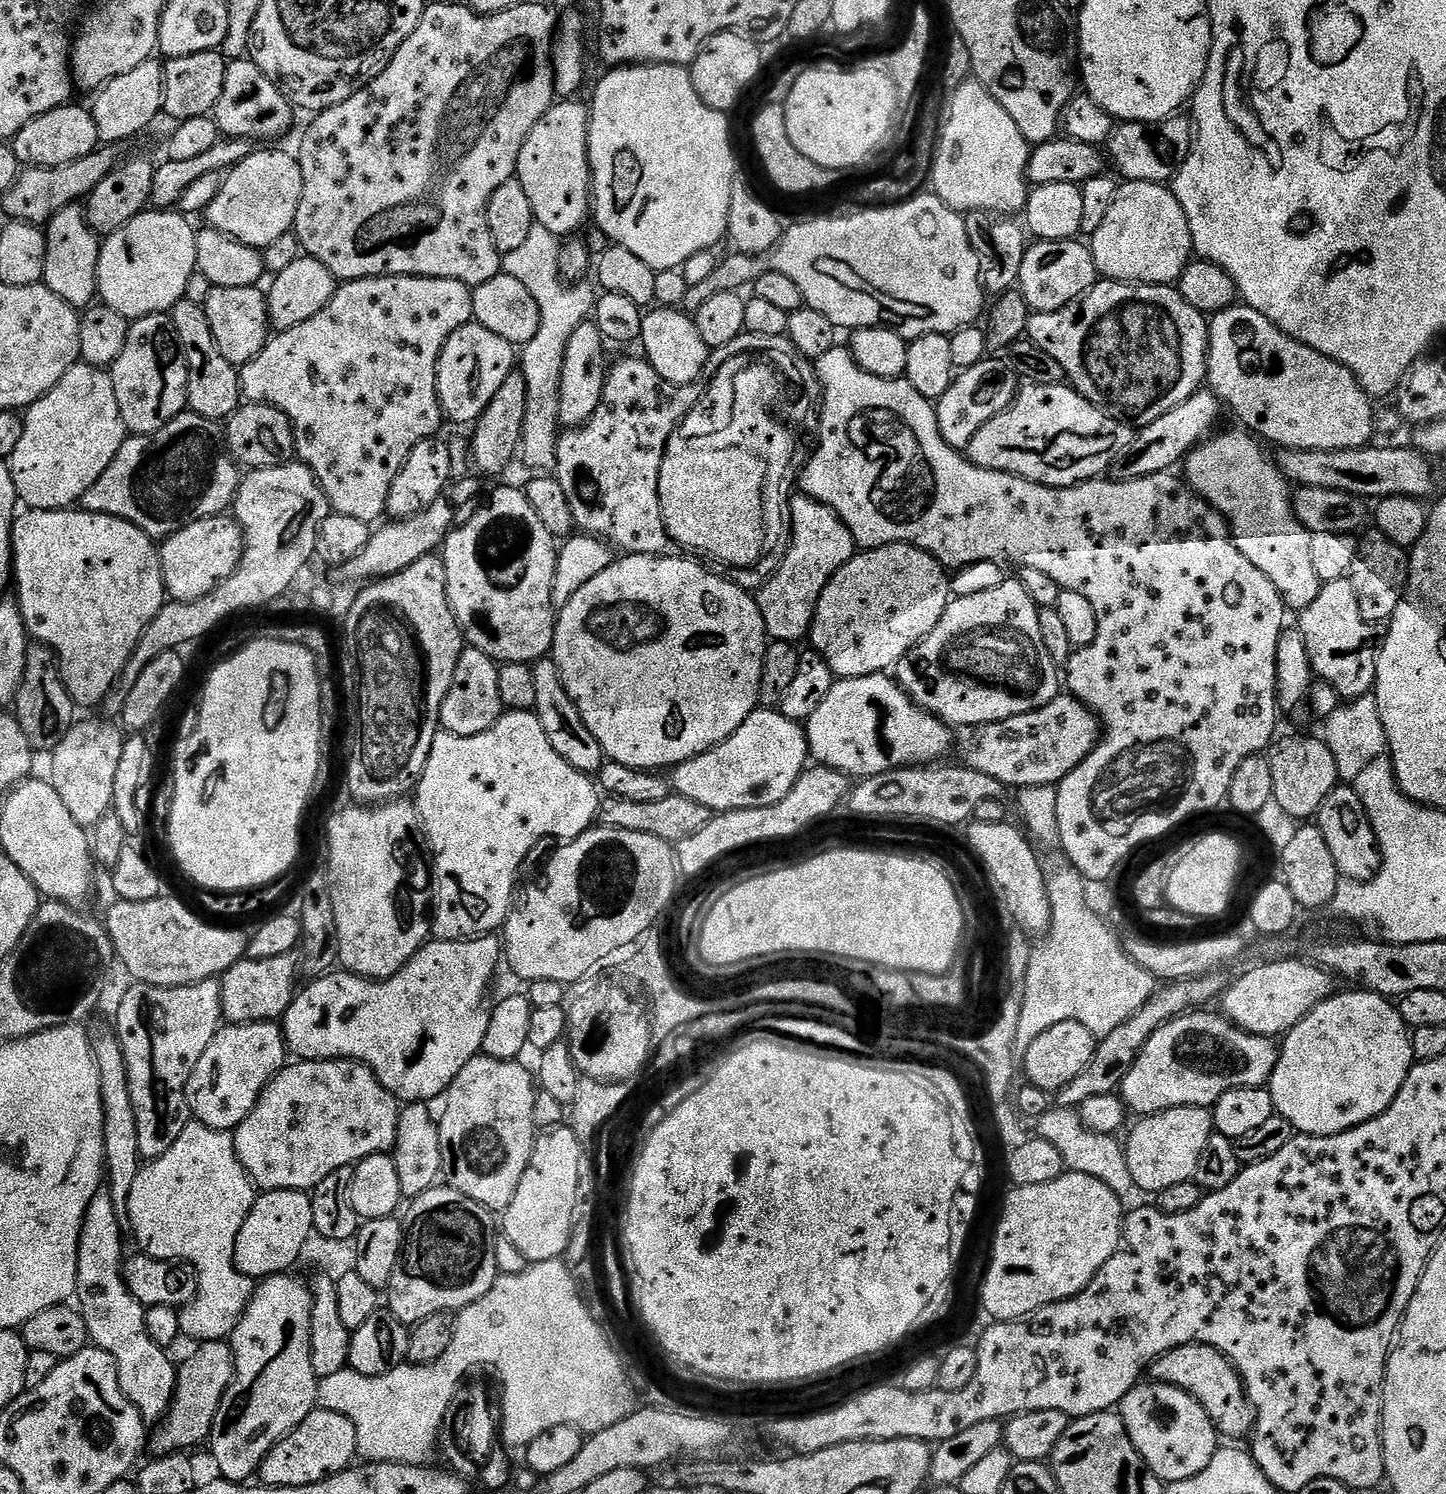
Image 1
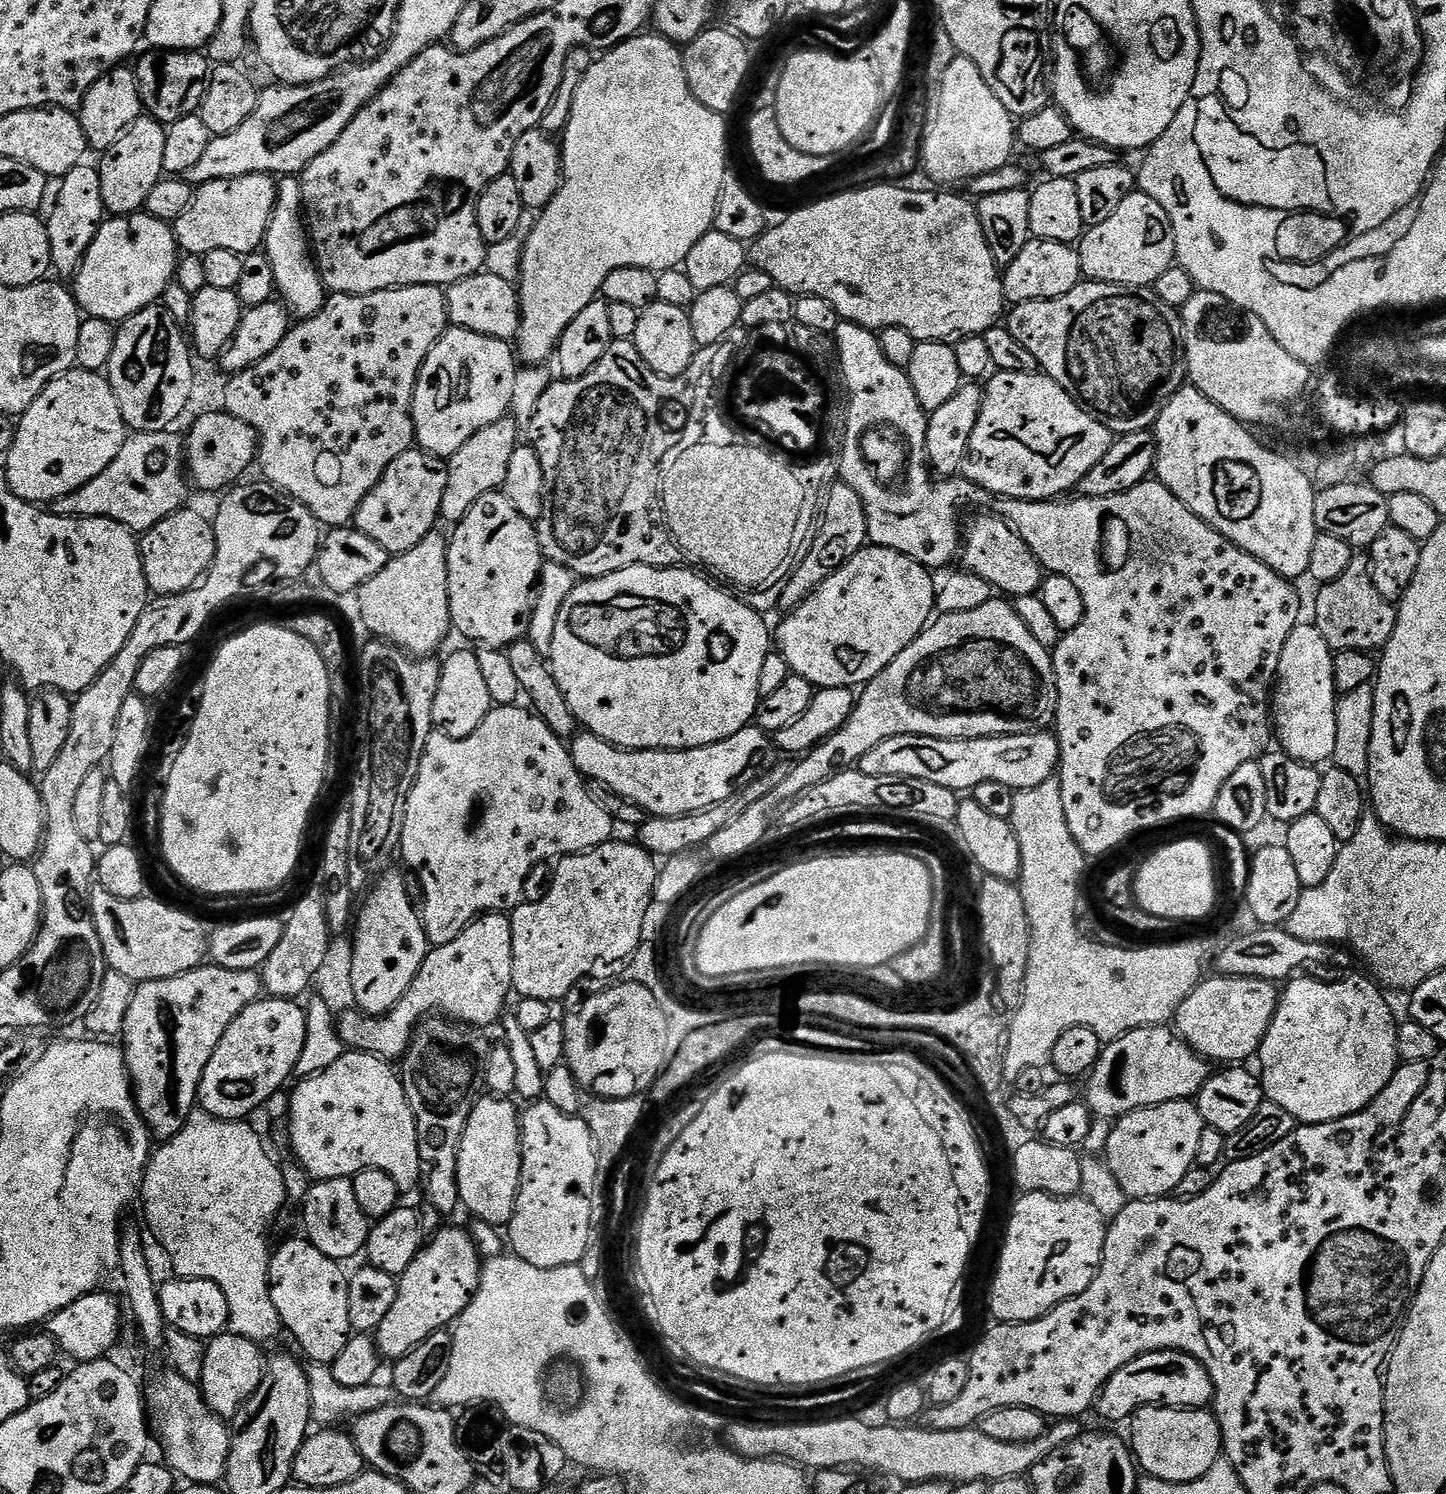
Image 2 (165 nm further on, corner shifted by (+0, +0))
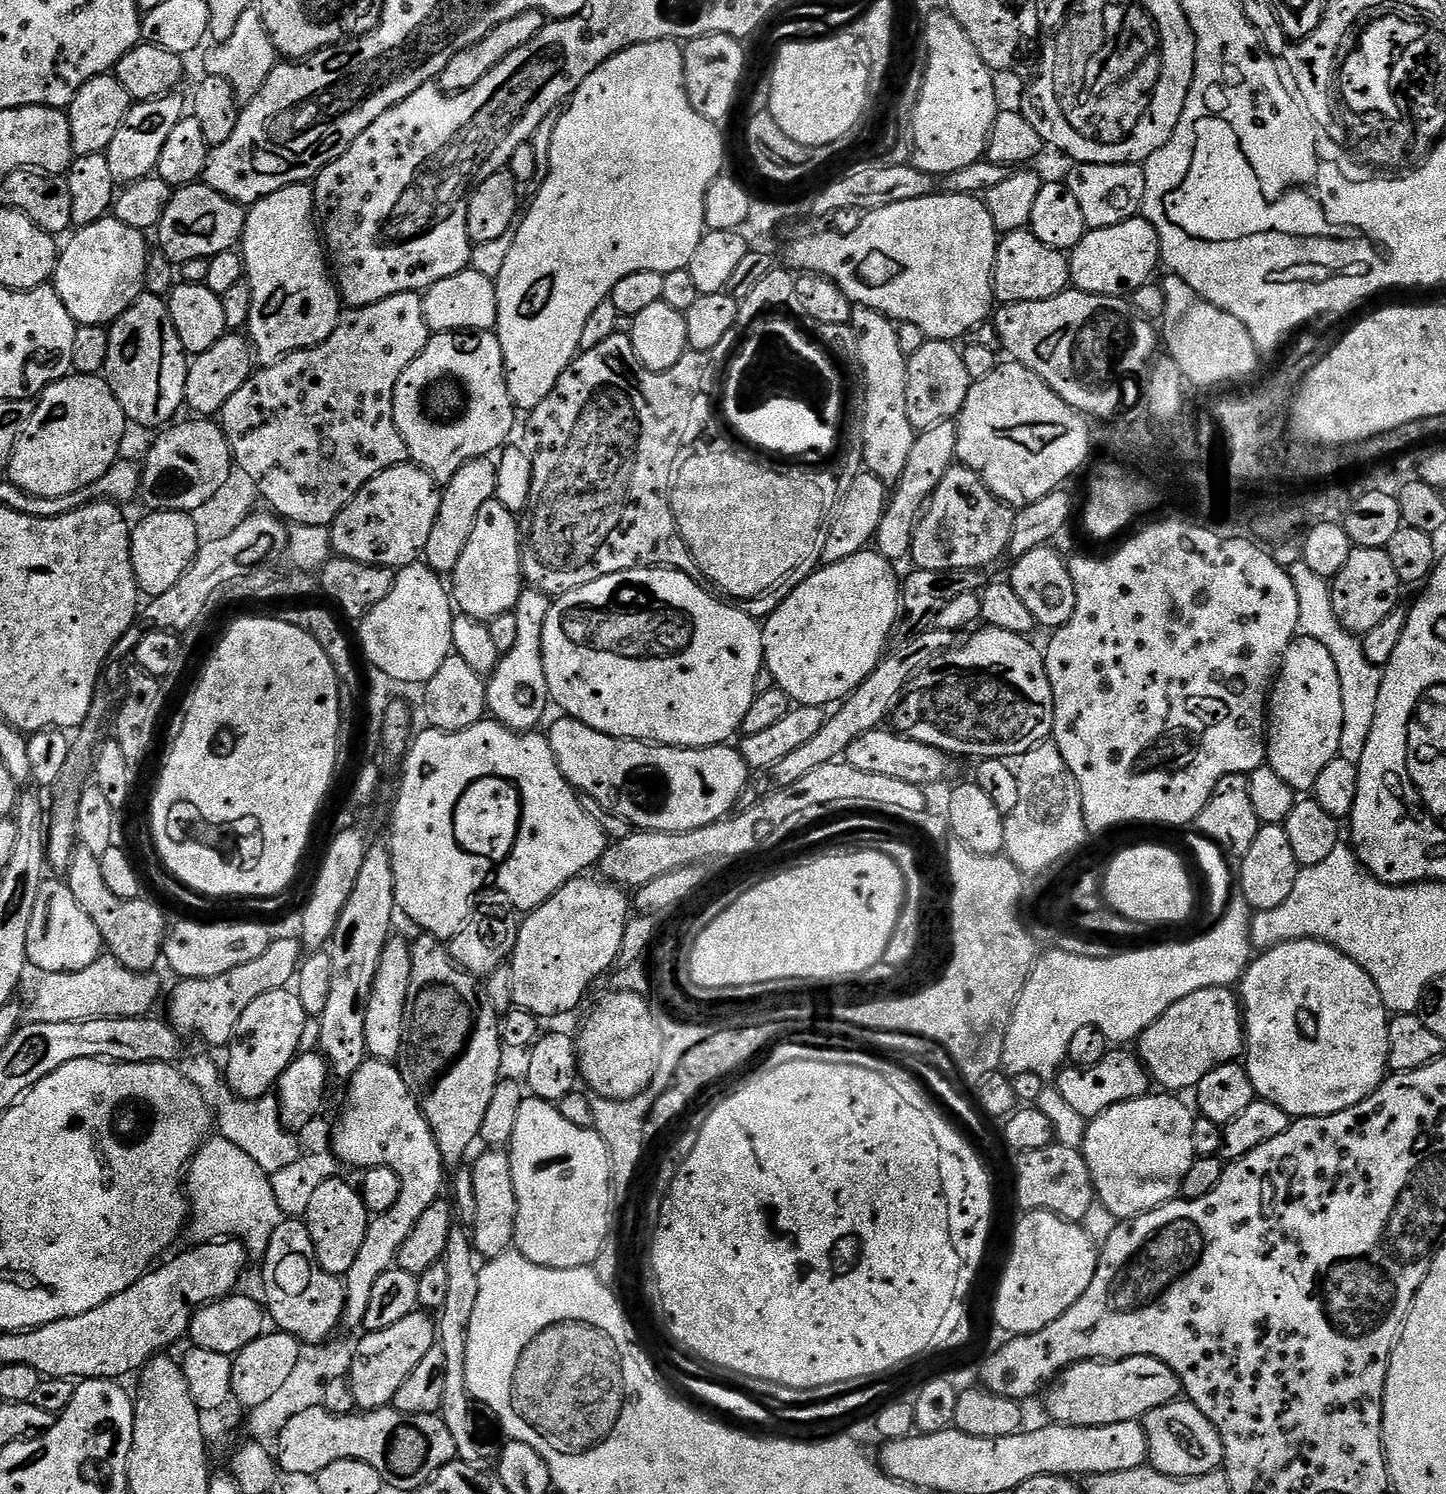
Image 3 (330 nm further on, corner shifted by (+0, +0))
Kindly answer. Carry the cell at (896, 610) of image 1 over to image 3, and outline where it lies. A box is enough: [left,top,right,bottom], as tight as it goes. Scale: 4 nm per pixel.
[763,550,902,705]

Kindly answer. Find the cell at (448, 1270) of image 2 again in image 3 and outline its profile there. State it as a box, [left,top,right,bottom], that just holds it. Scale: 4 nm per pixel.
[350,1310,438,1410]

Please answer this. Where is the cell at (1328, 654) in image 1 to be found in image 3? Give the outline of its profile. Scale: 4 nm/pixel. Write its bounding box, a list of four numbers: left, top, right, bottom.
[1331,547,1402,634]

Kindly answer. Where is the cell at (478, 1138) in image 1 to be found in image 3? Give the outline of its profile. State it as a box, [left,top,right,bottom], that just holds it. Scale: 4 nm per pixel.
[470,1150,516,1257]

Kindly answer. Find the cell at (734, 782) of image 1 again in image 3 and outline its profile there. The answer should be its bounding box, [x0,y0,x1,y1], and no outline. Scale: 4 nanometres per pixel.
[546,715,750,832]

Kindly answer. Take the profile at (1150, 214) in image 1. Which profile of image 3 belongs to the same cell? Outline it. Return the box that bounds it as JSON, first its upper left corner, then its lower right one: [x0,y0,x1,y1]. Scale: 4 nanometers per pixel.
[1070,215,1161,297]

